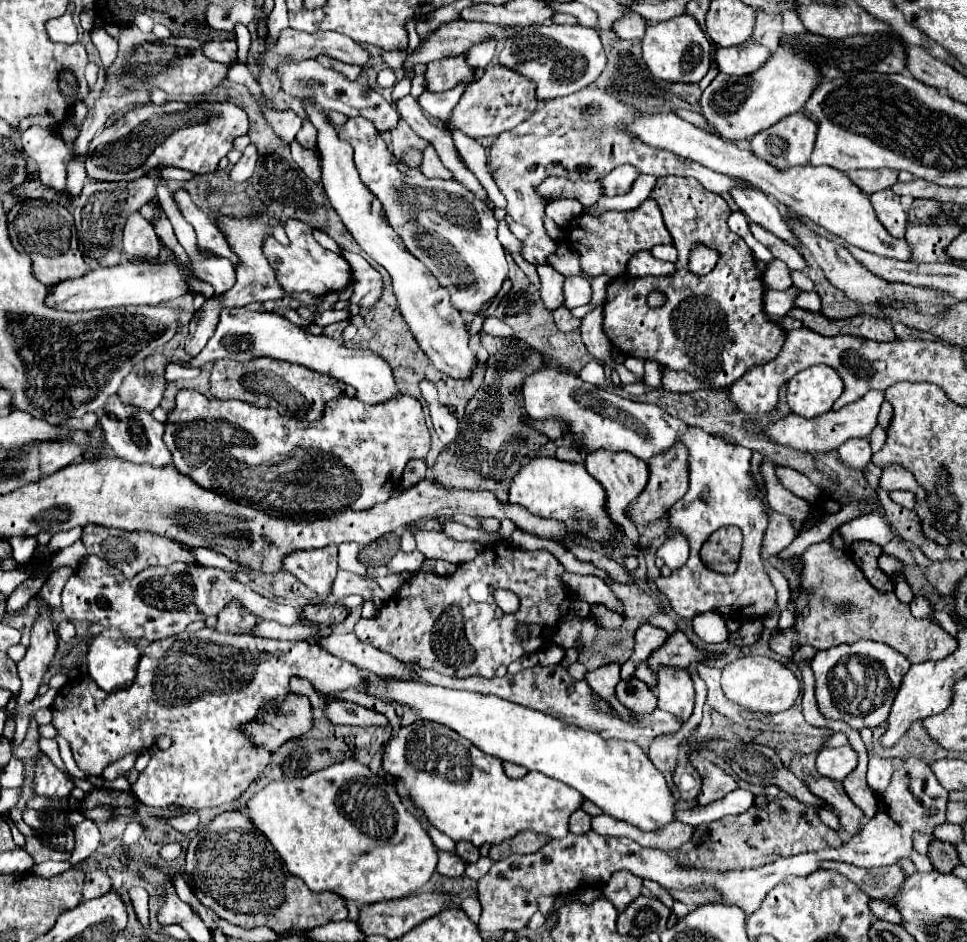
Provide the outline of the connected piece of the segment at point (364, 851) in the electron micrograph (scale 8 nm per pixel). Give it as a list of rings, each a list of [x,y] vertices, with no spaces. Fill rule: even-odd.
[[[353,757],[303,779],[271,781],[247,801],[247,817],[271,841],[271,845],[275,845],[277,853],[287,863],[289,873],[301,877],[313,893],[335,891],[357,905],[413,895],[429,881],[437,867],[437,849],[419,817],[409,811],[401,797],[397,797],[393,785],[387,785],[381,775],[371,773],[368,766]]]

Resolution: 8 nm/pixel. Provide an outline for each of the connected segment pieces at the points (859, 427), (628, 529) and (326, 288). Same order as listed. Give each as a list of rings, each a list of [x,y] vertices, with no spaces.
[[[869,391],[865,397],[861,397],[859,401],[841,407],[839,411],[827,411],[823,415],[805,419],[799,415],[789,415],[777,423],[771,423],[765,429],[765,435],[781,445],[789,445],[795,449],[801,449],[805,453],[819,453],[819,451],[833,451],[837,449],[843,441],[847,441],[849,437],[869,437],[869,433],[873,431],[873,427],[877,425],[877,415],[879,415],[879,407],[883,403],[883,391]]]
[[[597,449],[597,453],[589,453],[585,467],[589,471],[589,475],[593,475],[607,491],[607,511],[611,513],[611,519],[619,521],[619,525],[623,526],[625,537],[635,547],[638,547],[640,534],[636,526],[632,526],[632,522],[625,516],[627,507],[631,505],[631,501],[635,501],[643,487],[649,481],[649,465],[647,461],[625,453],[625,451],[605,451],[605,449]]]
[[[288,219],[287,236],[291,239],[289,247],[279,245],[273,237],[265,239],[265,257],[271,263],[271,267],[275,269],[277,279],[285,291],[289,291],[289,293],[291,291],[309,291],[313,295],[327,295],[331,291],[345,289],[351,283],[353,275],[351,275],[347,261],[341,255],[323,249],[315,241],[313,229],[307,223],[298,219]]]

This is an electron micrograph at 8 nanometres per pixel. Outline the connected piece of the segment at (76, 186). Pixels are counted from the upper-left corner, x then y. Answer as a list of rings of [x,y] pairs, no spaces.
[[[71,159],[69,165],[67,165],[67,193],[69,197],[77,197],[83,189],[87,181],[87,173],[85,173],[85,167],[79,159]]]

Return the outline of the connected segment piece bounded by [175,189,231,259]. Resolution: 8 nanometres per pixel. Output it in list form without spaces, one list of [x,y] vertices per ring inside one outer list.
[[[183,189],[175,193],[175,201],[177,201],[183,217],[195,227],[197,243],[199,243],[203,249],[209,247],[213,253],[229,259],[231,247],[227,245],[227,239],[223,237],[223,233],[219,231],[219,227],[217,227],[201,209],[197,209],[197,207],[191,203],[191,197],[189,197]]]

